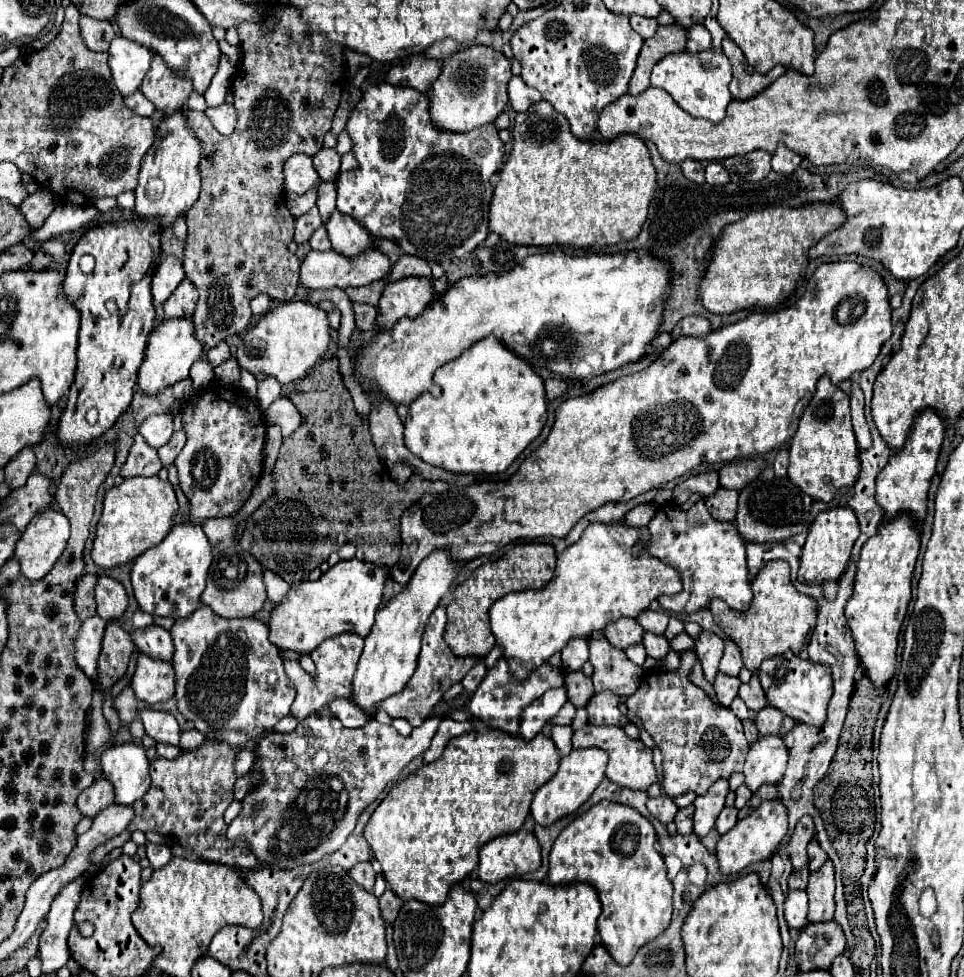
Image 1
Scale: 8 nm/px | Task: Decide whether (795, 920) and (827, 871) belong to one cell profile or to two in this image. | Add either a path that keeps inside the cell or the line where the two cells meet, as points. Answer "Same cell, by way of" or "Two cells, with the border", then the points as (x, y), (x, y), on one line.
Two cells, with the border (805, 890), (808, 895), (809, 912), (807, 917), (810, 922)

